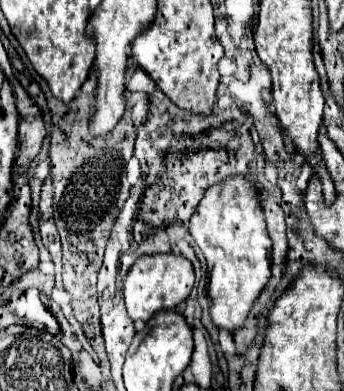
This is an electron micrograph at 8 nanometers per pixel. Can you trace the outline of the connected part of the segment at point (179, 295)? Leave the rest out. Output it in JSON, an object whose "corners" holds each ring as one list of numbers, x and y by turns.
{"corners":[[167,252,167,254,147,254,139,256,133,266,127,272,127,278,123,282,123,294,125,294,125,306,131,316,131,320,143,320,149,322,151,316,159,310,171,310,179,302,183,302,191,288,193,288,195,276,193,266,183,254]]}

